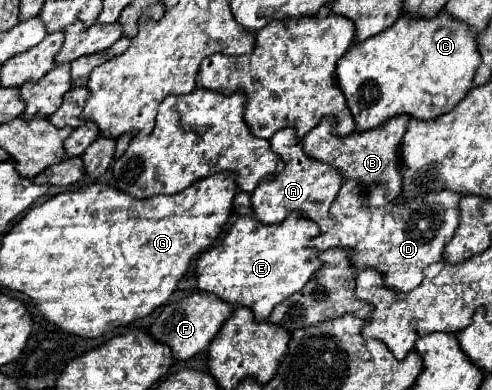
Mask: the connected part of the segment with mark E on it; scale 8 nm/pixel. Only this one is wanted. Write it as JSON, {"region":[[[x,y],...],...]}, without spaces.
{"region":[[[291,214],[277,226],[265,226],[253,220],[253,216],[239,216],[225,238],[197,258],[197,290],[215,294],[233,306],[247,306],[253,310],[255,322],[263,322],[279,302],[299,292],[299,288],[319,270],[317,252],[305,248],[305,242],[317,234],[319,226],[297,214]]]}

